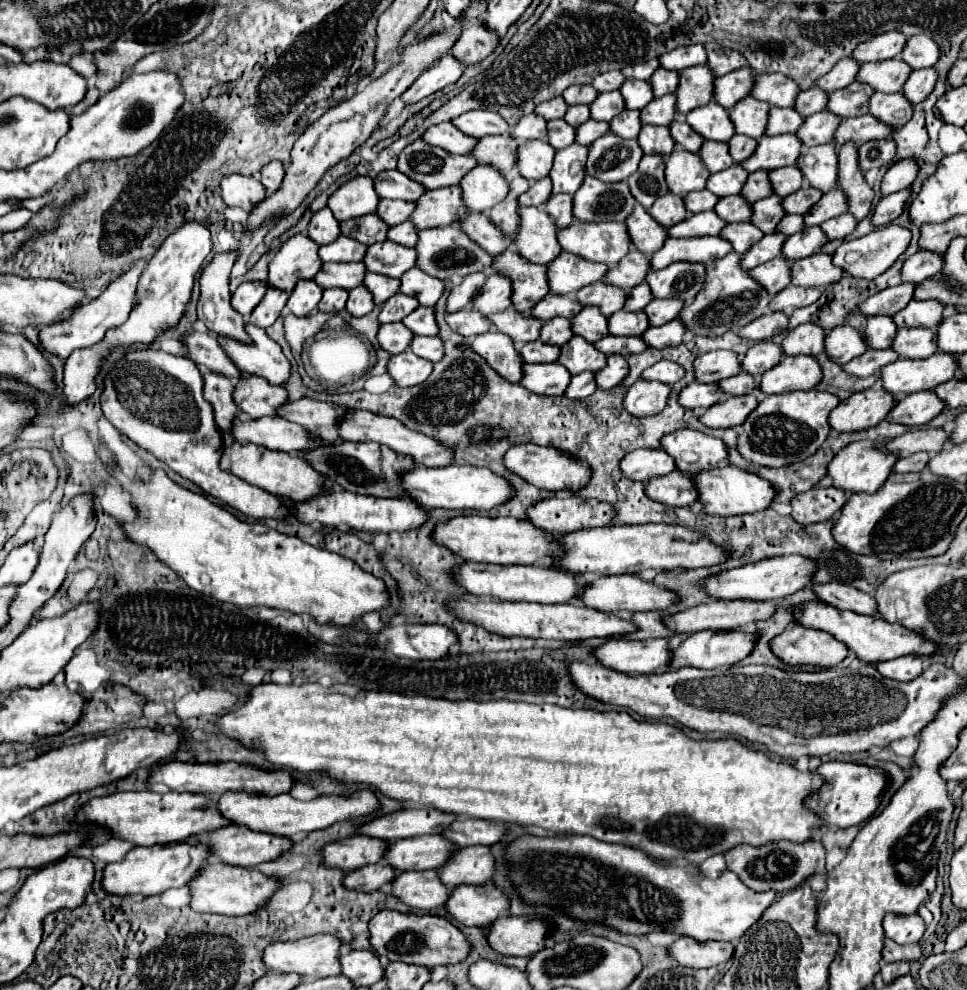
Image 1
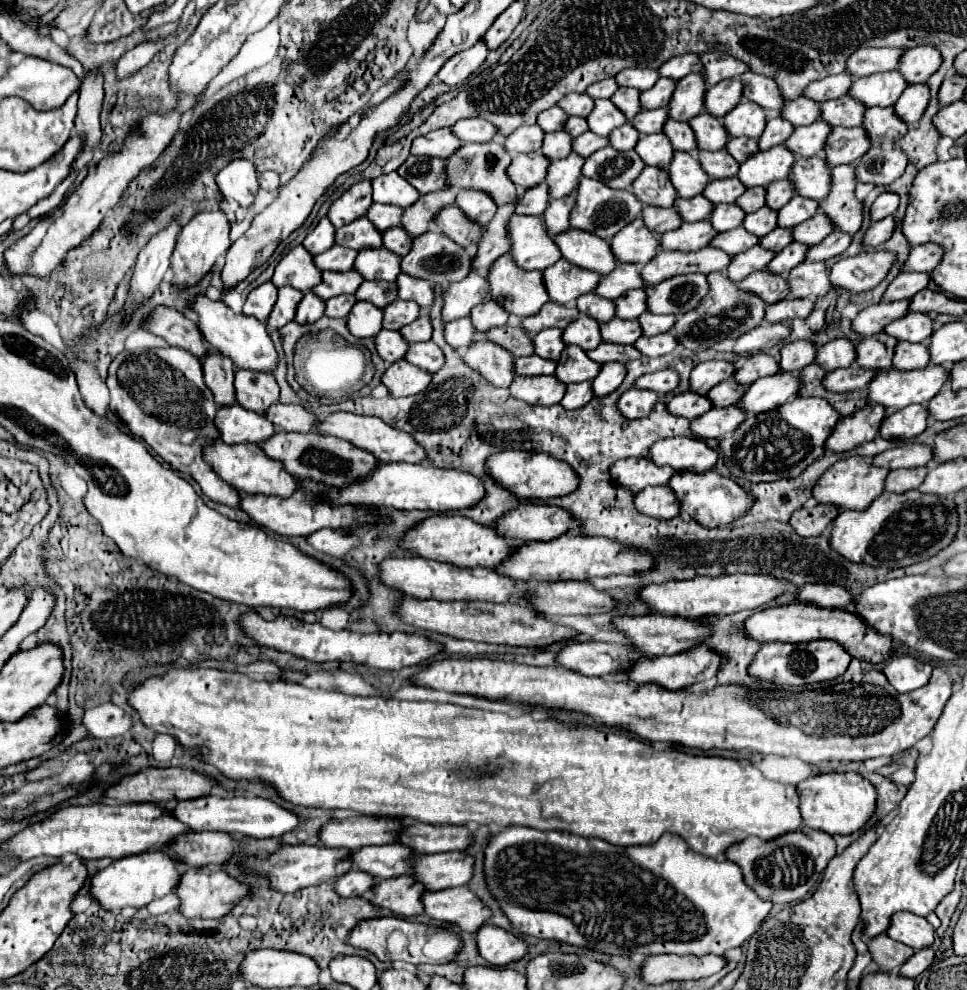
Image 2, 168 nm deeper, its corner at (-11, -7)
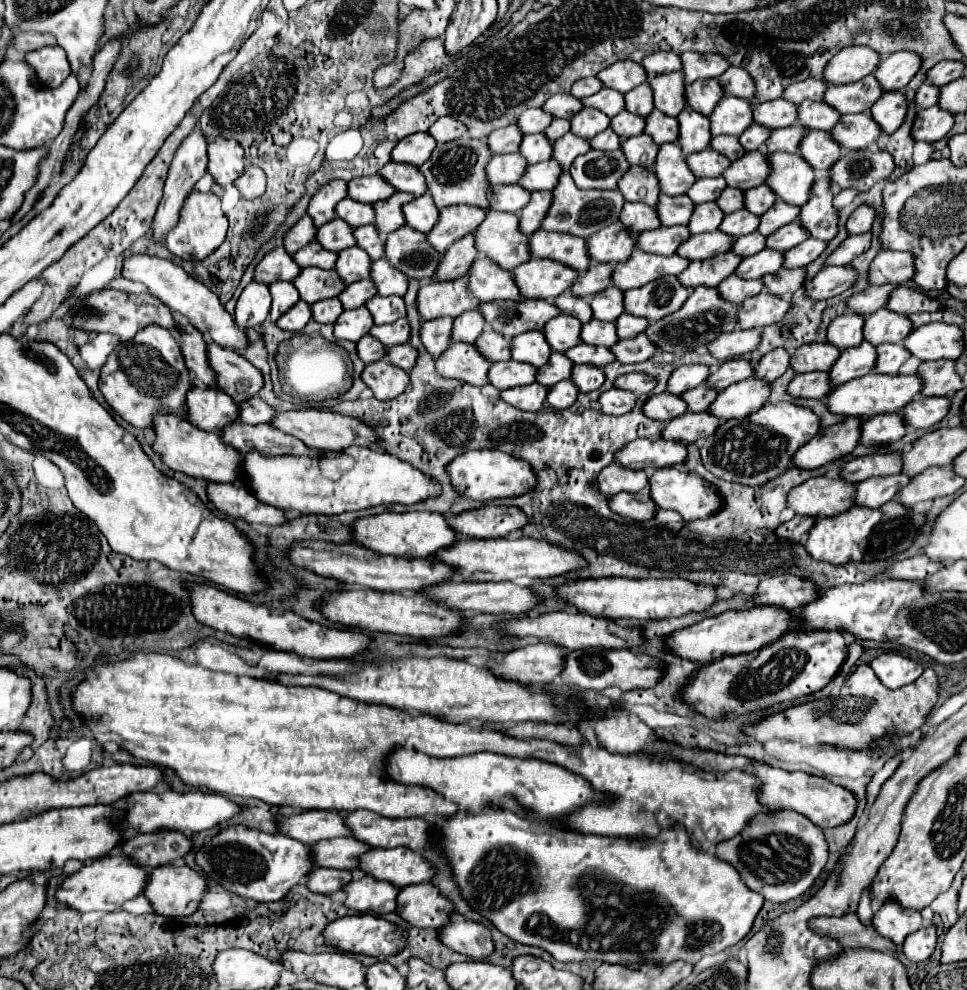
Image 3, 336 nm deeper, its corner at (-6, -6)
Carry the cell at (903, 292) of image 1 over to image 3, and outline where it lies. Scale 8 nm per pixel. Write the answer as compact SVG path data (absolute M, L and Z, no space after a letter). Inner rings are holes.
M840 315L836 317L826 331L828 343L832 343L838 349L848 349L848 347L856 347L862 343L862 315Z

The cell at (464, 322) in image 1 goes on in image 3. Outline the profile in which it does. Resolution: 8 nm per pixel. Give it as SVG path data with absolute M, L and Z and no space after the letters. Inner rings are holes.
M438 317L420 323L420 341L434 359L442 355L442 351L446 351L452 335L452 323L454 319L450 317Z

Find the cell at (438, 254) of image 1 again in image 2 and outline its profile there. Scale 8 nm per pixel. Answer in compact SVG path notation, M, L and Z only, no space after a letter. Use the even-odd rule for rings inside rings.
M425 232L421 236L415 236L411 252L403 258L403 272L413 278L429 280L435 286L441 282L459 282L473 270L471 268L473 258L475 256L471 256L463 246L455 244L451 238L443 236L441 232Z

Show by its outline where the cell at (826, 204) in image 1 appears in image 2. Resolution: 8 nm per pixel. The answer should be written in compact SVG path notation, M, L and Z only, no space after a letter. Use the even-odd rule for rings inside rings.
M817 212L813 218L805 220L803 224L799 224L799 226L793 230L793 238L795 238L797 242L815 246L815 244L819 244L823 238L827 238L831 232L833 232L831 220L827 220L827 216L823 216L823 212Z

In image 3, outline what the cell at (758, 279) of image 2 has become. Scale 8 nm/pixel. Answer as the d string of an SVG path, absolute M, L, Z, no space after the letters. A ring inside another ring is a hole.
M730 275L716 289L718 289L720 297L726 299L728 303L740 305L744 299L758 295L764 289L764 285L760 281L746 281L746 279L740 279L736 275Z

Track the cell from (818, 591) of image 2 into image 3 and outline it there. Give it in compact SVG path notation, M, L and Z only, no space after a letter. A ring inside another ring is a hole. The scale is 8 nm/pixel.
M776 575L770 579L762 579L756 593L752 595L752 603L760 605L776 605L782 609L794 611L800 609L804 603L810 603L816 595L814 583L800 579L796 575Z

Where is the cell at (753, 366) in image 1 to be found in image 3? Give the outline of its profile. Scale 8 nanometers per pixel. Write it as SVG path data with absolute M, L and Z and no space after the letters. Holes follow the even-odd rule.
M730 359L730 361L724 361L720 365L718 371L714 371L710 375L710 379L706 379L706 385L710 389L716 389L716 391L722 391L734 383L740 383L748 377L752 377L754 369L752 369L752 363L750 361L744 361L744 359Z

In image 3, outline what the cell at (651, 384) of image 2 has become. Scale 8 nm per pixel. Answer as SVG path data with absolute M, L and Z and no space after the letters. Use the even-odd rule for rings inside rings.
M628 373L628 375L620 375L614 381L614 387L632 391L636 395L648 395L656 387L656 379L646 373Z

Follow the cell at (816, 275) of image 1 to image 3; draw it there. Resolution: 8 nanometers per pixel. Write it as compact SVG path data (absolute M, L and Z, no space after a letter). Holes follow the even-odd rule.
M782 269L778 273L764 275L762 283L766 291L780 297L784 293L794 293L796 289L800 289L804 279L806 279L806 269Z

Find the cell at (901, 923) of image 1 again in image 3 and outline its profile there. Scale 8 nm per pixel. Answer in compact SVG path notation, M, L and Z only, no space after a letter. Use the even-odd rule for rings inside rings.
M888 899L874 913L872 925L876 927L876 931L882 937L886 937L892 943L896 943L898 947L902 947L906 935L918 931L924 923L922 923L920 911L898 907L898 903L894 903L894 899Z

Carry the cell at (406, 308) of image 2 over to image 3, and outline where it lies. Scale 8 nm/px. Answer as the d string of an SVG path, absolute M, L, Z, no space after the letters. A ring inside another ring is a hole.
M372 297L366 301L366 307L368 311L372 313L372 319L376 325L384 325L384 323L394 323L402 317L406 317L406 307L404 307L404 301L402 297Z

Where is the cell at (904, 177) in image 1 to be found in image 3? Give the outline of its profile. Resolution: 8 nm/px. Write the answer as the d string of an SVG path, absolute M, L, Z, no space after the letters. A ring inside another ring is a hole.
M860 205L846 221L846 231L848 235L860 235L868 233L874 221L874 209L870 205Z

